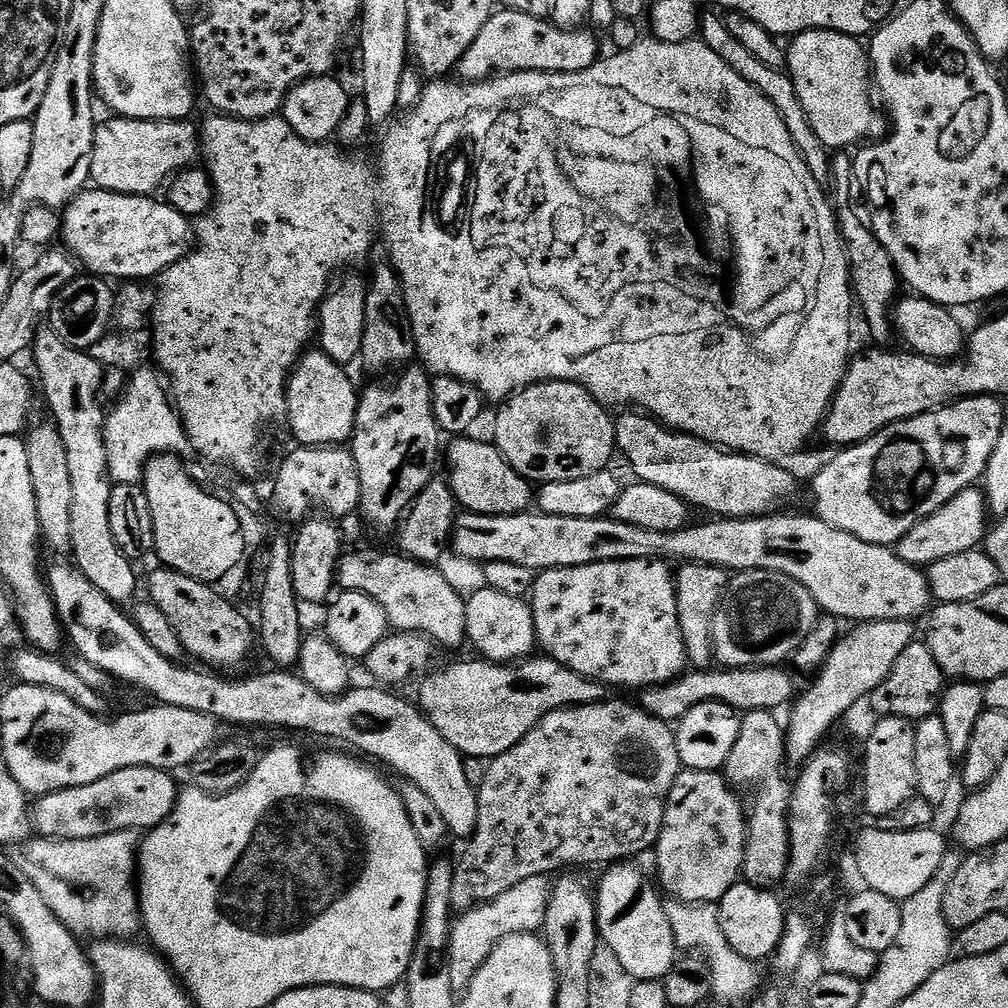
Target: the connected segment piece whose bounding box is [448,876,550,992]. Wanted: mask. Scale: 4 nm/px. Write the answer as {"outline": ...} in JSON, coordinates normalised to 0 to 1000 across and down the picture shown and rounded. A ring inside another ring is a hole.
{"outline":[[[531,869],[522,871],[522,875],[514,875],[502,887],[485,893],[483,897],[474,897],[466,904],[459,906],[449,916],[446,946],[446,972],[447,978],[453,984],[463,981],[470,966],[482,954],[482,950],[492,940],[494,935],[498,935],[503,929],[526,925],[535,926],[540,919],[542,911],[542,899],[546,873],[544,869]]]}

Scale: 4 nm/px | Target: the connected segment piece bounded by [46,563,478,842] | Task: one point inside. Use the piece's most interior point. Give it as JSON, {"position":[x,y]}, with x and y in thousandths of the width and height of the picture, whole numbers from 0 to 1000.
{"position":[372,715]}

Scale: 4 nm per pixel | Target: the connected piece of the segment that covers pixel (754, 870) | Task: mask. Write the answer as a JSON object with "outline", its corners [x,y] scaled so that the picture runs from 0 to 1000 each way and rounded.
{"outline":[[[757,702],[740,706],[734,710],[732,736],[728,736],[728,744],[724,744],[724,752],[720,752],[716,769],[731,784],[746,786],[746,798],[741,799],[742,838],[738,844],[737,872],[752,881],[765,882],[766,877],[777,874],[782,867],[782,848],[784,847],[784,831],[782,830],[782,801],[786,795],[786,778],[778,771],[780,763],[780,722],[769,705]]]}

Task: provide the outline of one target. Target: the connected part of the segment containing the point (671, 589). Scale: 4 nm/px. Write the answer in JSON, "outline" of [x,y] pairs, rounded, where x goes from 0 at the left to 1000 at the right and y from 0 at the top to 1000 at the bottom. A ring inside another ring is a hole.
{"outline":[[[610,556],[535,568],[526,588],[535,642],[558,661],[608,684],[638,685],[675,674],[684,657],[673,621],[669,567],[663,563],[666,563],[657,556]]]}

